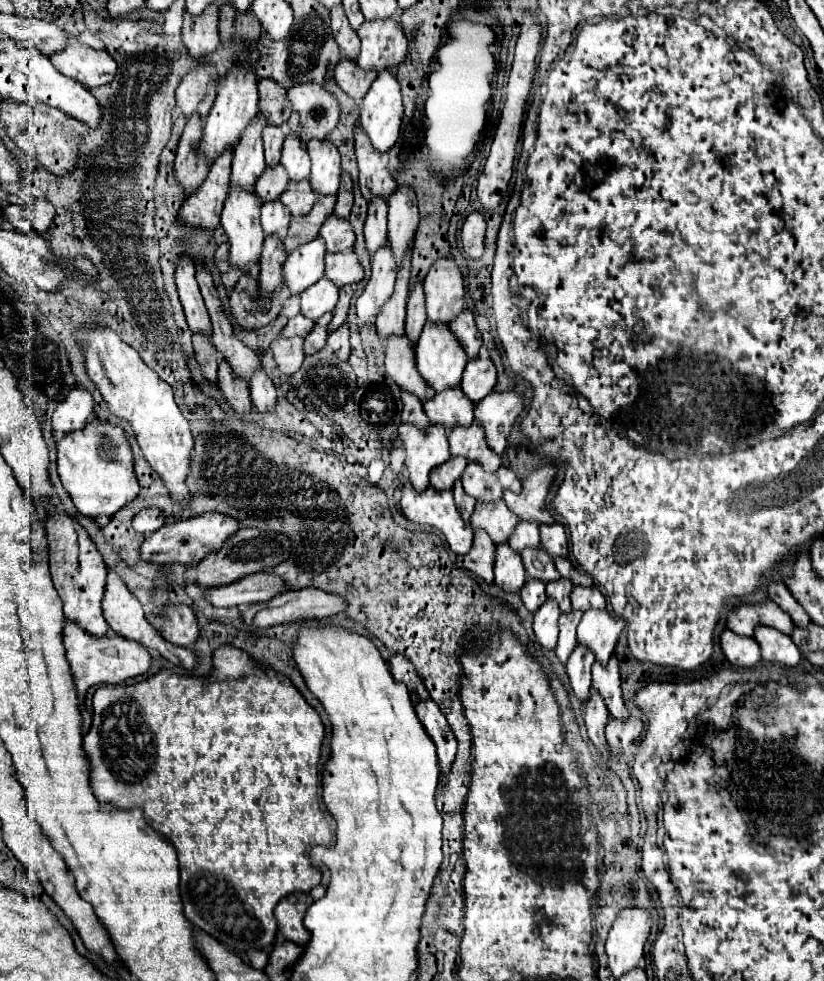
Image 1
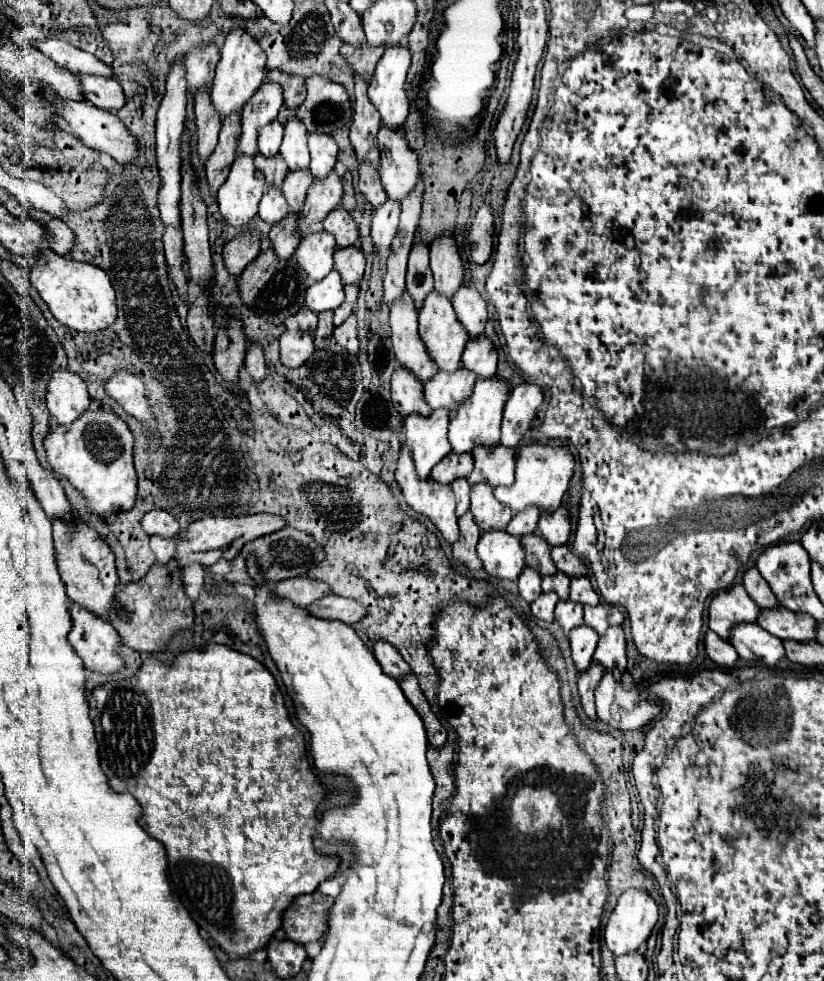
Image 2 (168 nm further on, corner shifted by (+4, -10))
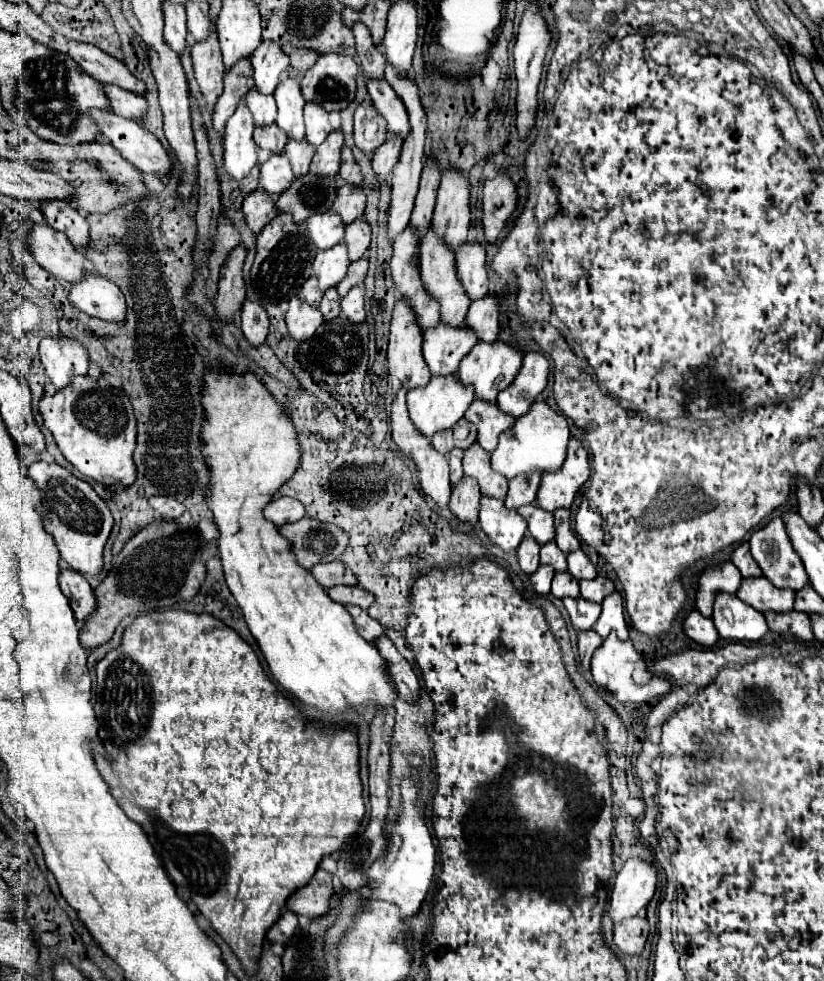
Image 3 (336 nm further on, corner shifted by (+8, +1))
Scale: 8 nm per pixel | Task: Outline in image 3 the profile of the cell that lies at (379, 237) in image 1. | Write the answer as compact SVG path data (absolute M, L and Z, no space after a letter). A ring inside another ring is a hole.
M363 103L357 107L353 137L355 145L369 157L373 157L375 151L387 141L385 121L371 103Z

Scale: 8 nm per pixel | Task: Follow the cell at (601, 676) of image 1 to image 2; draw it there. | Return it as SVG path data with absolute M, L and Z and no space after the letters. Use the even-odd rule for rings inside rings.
M611 626L605 636L599 638L593 660L613 670L613 674L621 674L627 668L627 642L621 626Z

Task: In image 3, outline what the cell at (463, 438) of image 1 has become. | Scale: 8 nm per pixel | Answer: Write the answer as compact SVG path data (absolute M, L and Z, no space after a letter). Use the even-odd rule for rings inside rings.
M501 341L497 343L477 343L471 353L467 355L467 359L463 359L463 363L459 365L459 381L463 385L471 385L475 389L475 397L477 399L483 399L485 403L495 403L499 391L507 389L507 385L513 383L515 375L519 373L521 369L521 359L523 355L513 349L511 345L505 345Z

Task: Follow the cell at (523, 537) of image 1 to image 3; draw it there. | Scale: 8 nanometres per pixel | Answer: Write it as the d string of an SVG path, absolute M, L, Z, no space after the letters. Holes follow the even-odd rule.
M531 473L531 475L519 475L509 483L509 493L505 499L505 507L507 509L519 509L527 503L535 501L537 495L537 487L539 487L539 473Z

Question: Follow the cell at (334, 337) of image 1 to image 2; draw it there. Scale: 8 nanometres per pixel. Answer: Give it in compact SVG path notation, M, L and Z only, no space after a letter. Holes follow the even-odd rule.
M351 314L341 326L335 328L333 338L335 338L337 344L345 346L349 350L349 354L357 354L359 338L357 338L357 318L355 318L355 314Z

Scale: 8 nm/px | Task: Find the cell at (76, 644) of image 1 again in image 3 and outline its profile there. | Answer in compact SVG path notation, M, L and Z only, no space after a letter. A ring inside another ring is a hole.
M65 569L59 575L59 587L61 587L63 595L71 601L71 609L73 609L77 625L81 629L97 609L97 601L95 601L91 585L87 583L87 579L83 575Z

